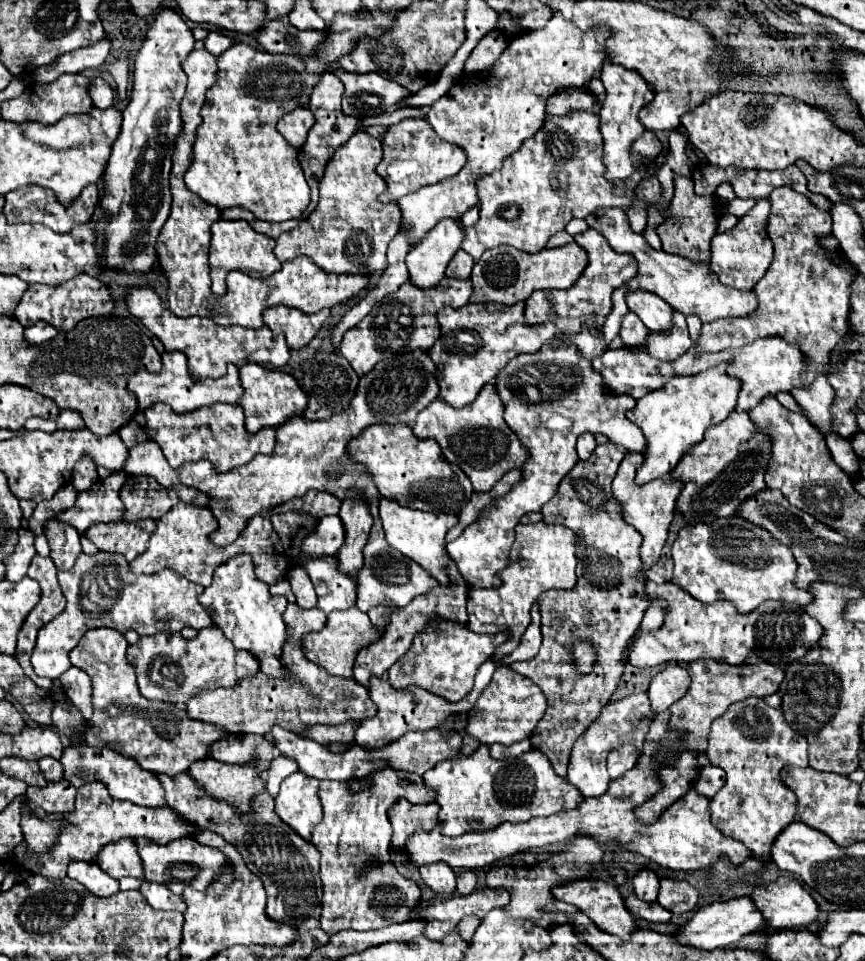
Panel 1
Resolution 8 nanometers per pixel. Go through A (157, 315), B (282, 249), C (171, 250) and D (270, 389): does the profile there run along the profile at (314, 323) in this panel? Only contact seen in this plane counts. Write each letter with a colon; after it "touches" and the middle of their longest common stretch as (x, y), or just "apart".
A: touches (277, 336)
B: apart
C: touches (292, 307)
D: apart

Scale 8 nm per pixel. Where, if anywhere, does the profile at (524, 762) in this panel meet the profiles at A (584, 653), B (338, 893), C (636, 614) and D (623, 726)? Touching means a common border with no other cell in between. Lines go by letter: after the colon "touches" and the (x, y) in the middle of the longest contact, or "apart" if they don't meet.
A: apart
B: touches (427, 788)
C: touches (549, 763)
D: touches (575, 787)

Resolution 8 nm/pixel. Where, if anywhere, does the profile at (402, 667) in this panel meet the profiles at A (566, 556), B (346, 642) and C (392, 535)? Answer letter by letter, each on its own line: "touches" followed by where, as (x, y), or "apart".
A: touches (490, 634)
B: apart
C: touches (420, 633)

